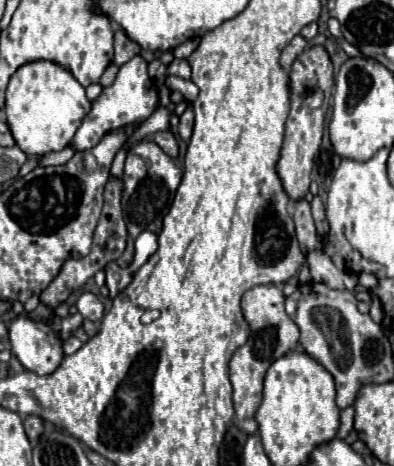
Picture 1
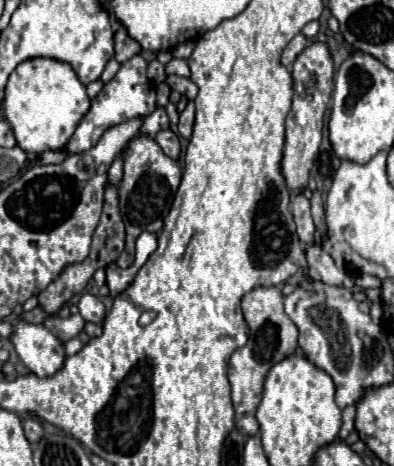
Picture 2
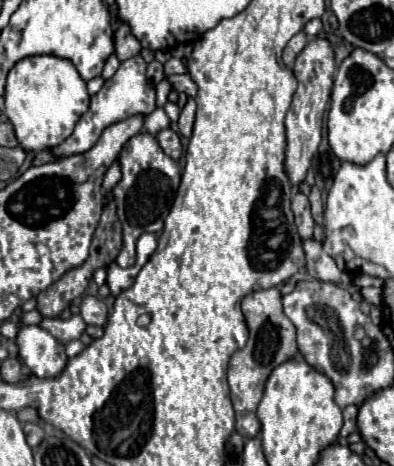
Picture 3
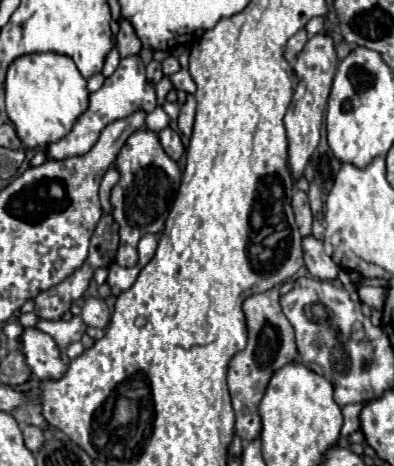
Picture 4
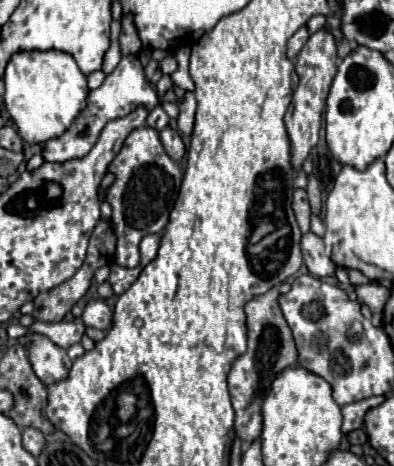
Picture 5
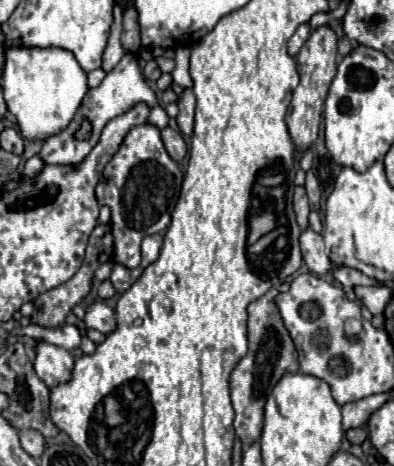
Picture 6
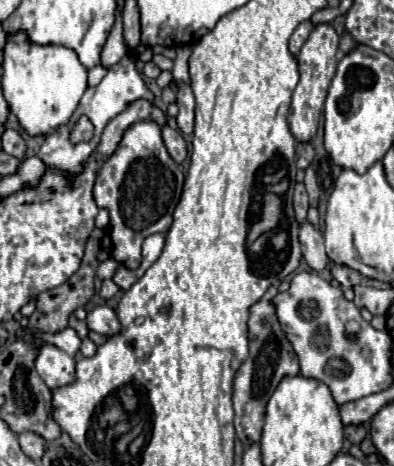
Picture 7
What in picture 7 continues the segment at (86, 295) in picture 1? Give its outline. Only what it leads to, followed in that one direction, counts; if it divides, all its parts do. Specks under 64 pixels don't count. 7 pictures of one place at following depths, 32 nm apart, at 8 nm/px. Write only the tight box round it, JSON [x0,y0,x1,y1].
[86,306,122,336]

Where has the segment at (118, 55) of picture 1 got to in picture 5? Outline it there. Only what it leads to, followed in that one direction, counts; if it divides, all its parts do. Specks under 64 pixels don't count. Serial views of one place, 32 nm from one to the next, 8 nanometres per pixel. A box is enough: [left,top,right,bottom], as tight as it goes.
[120,14,140,54]

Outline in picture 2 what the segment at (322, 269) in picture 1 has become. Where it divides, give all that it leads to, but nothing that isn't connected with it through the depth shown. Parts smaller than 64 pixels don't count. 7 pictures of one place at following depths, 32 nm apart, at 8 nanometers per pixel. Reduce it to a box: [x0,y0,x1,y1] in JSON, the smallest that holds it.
[306,244,342,286]

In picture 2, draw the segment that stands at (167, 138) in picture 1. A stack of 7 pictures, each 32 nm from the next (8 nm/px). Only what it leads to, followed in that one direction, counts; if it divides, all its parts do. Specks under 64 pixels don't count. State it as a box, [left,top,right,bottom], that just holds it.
[154,130,180,160]

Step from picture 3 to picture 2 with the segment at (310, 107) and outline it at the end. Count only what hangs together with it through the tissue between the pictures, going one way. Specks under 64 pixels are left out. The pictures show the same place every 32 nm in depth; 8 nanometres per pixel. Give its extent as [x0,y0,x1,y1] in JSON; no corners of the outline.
[282,42,334,194]

